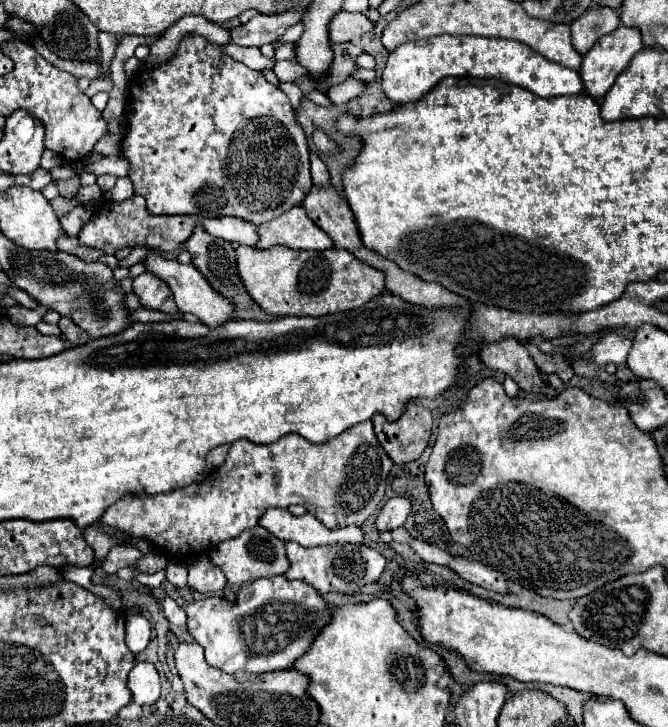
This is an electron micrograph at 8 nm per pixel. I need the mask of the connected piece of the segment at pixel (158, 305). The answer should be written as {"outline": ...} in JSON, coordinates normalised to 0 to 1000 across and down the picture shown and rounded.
{"outline":[[[223,374],[208,377],[199,385],[199,404],[205,404],[214,424],[247,429],[247,432],[265,432],[265,418],[256,407],[256,402],[235,385],[235,380],[223,380]]]}

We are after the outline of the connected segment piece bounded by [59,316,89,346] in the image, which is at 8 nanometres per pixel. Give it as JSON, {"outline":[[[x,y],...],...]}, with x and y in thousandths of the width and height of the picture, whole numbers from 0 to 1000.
{"outline":[[[91,435],[88,451],[91,451],[91,457],[97,459],[97,465],[100,465],[106,473],[112,473],[112,476],[127,473],[127,470],[133,468],[133,462],[130,462],[130,459],[127,459],[103,435]]]}

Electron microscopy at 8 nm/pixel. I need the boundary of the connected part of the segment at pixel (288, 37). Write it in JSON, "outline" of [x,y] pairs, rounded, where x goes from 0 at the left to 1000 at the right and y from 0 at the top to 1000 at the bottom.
{"outline":[[[442,33],[439,39],[433,39],[433,41],[427,44],[427,50],[424,50],[421,55],[412,55],[409,63],[415,66],[415,61],[421,61],[421,58],[445,58],[445,55],[451,52],[451,47],[454,47],[454,33]]]}

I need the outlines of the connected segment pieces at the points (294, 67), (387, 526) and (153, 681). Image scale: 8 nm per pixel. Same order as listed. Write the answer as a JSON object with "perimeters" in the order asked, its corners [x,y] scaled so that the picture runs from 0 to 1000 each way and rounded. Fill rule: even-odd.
{"perimeters":[[[[436,80],[436,83],[421,83],[421,85],[415,85],[412,88],[412,94],[409,94],[409,99],[415,102],[415,107],[421,110],[421,113],[442,113],[445,107],[451,107],[451,105],[460,105],[463,99],[442,83],[442,80]]],[[[582,685],[576,691],[576,696],[570,699],[570,704],[567,704],[561,724],[564,724],[567,732],[591,729],[591,726],[606,721],[612,704],[615,704],[615,696],[606,685]]],[[[205,911],[199,924],[193,927],[190,946],[196,949],[199,966],[205,968],[229,968],[238,960],[238,927],[226,911]]]]}

